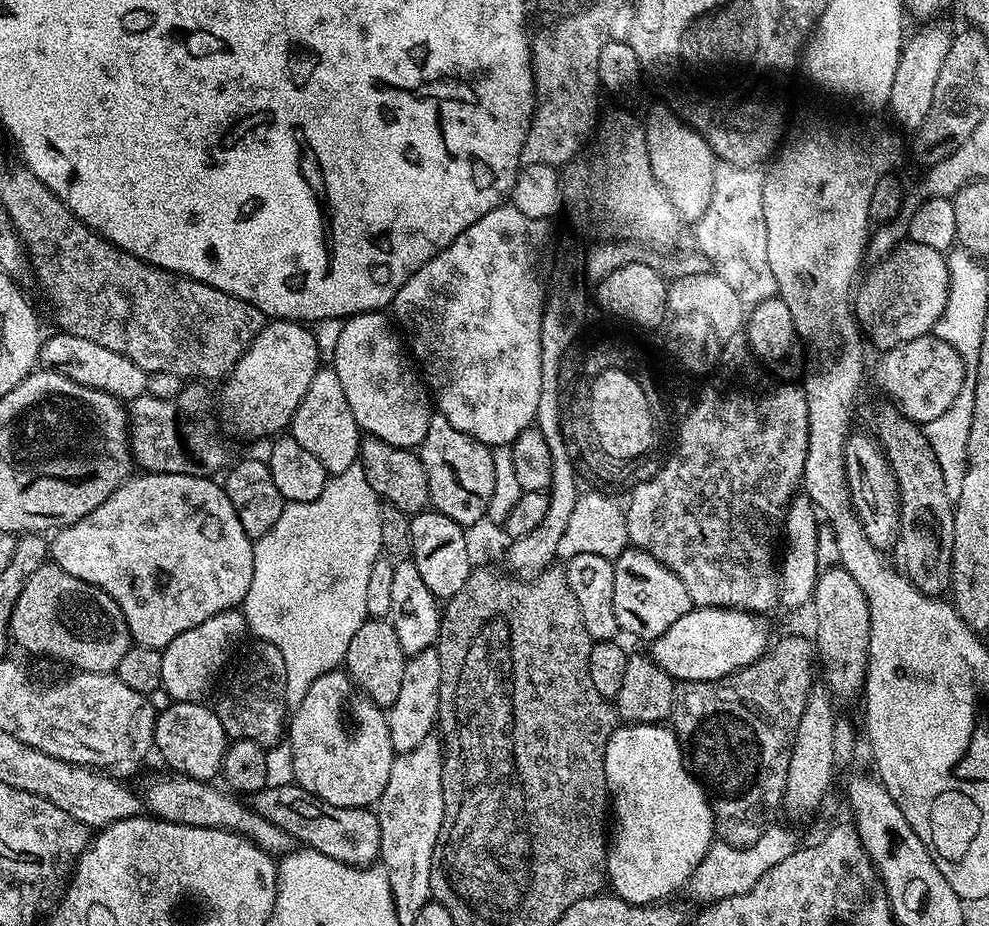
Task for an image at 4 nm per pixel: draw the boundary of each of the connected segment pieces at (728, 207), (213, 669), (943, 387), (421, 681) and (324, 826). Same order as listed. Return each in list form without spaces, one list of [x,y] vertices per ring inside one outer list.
[[[717,163],[714,170],[714,194],[706,214],[695,221],[695,247],[707,258],[711,271],[738,294],[745,305],[761,304],[777,295],[776,279],[766,262],[766,218],[762,214],[764,177],[759,167],[733,168]]]
[[[240,610],[219,612],[214,614],[214,618],[206,618],[206,622],[198,622],[198,626],[186,630],[186,634],[178,634],[178,638],[171,640],[161,651],[160,687],[164,688],[172,702],[203,701],[204,695],[213,691],[218,677],[233,659],[237,651],[236,643],[243,636],[246,636],[246,625],[243,611]]]
[[[934,334],[896,344],[881,356],[884,357],[876,368],[876,384],[892,399],[889,401],[901,414],[915,424],[923,426],[934,422],[934,418],[942,418],[966,386],[964,363],[958,350]]]
[[[435,647],[427,648],[405,659],[402,690],[398,690],[398,698],[394,698],[392,705],[386,709],[393,753],[414,750],[423,739],[433,735],[439,717],[440,673],[441,663]]]
[[[293,782],[286,786],[268,786],[251,793],[251,808],[266,822],[278,826],[297,845],[313,848],[326,858],[334,858],[355,868],[367,868],[380,860],[379,818],[371,807],[334,806]]]

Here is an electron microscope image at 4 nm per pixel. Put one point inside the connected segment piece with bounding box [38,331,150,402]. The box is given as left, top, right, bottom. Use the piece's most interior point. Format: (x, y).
(82, 361)

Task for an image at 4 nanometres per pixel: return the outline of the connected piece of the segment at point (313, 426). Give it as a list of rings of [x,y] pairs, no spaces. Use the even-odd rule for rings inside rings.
[[[321,366],[314,374],[314,382],[310,382],[302,402],[298,402],[298,410],[292,416],[290,434],[309,454],[314,454],[314,458],[318,458],[318,462],[322,462],[322,466],[332,476],[342,474],[342,470],[350,470],[350,466],[359,461],[362,431],[358,422],[354,422],[354,410],[350,410],[350,402],[346,402],[342,381],[338,378],[335,367]]]

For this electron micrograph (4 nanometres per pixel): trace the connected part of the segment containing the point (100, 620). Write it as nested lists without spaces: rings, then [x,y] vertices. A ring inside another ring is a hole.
[[[46,562],[26,578],[26,586],[14,602],[8,630],[15,647],[65,660],[76,672],[115,673],[134,644],[118,602],[98,586],[66,574],[55,562]]]

